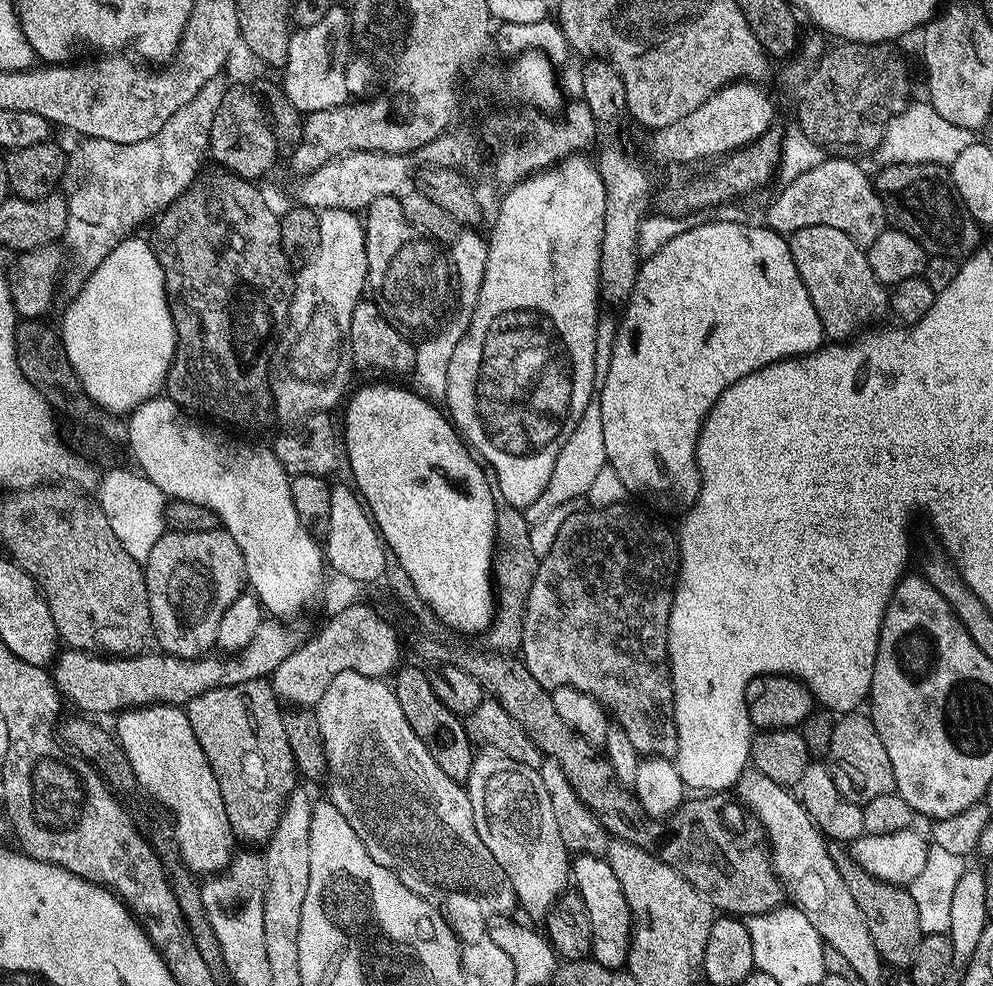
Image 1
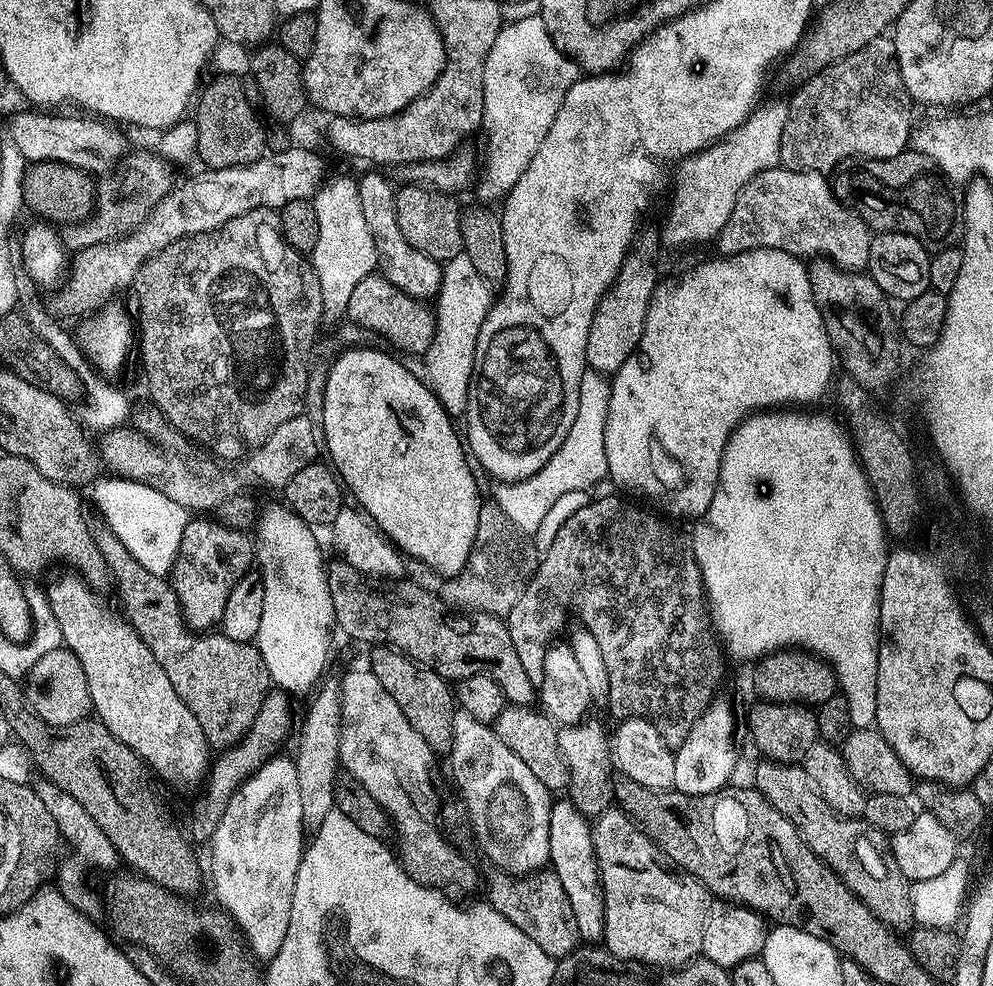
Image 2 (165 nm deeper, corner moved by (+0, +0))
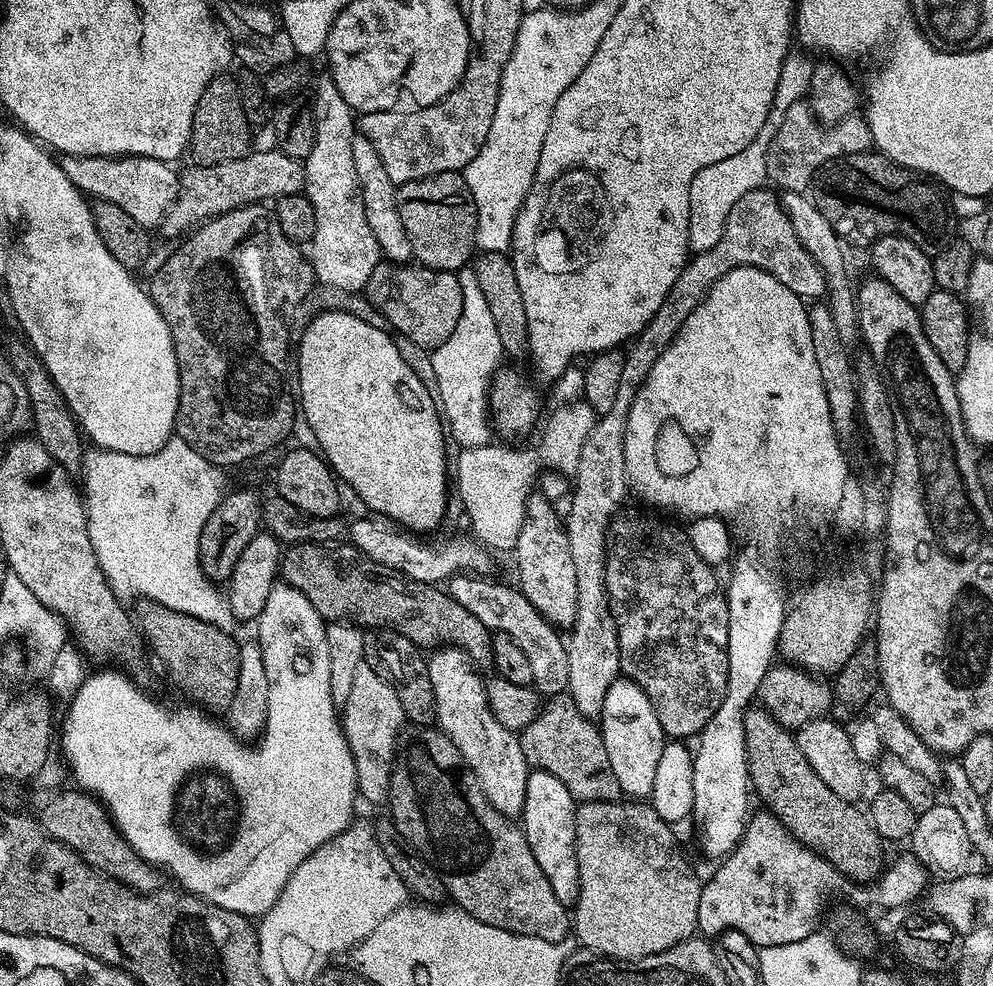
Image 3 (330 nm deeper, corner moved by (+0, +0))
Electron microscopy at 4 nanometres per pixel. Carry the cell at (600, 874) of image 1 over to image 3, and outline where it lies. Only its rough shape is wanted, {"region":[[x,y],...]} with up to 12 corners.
{"region":[[529,771],[524,837],[558,902],[580,897],[577,801]]}

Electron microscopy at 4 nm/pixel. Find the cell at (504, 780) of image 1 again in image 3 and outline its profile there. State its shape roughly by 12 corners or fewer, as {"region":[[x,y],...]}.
{"region":[[460,648],[427,657],[435,723],[490,806],[524,811],[519,735],[488,708],[485,677]]}

